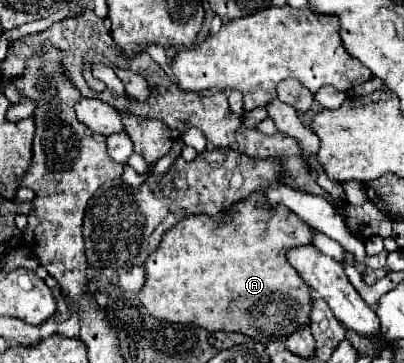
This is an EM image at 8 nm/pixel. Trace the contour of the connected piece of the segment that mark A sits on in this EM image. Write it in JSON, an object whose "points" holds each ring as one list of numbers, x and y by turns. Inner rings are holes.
{"points":[[255,191,241,203,235,203,221,225,207,215,191,215,173,227,173,231,167,231,159,249,145,261,147,283,139,293,141,303,157,319,199,325,207,331,243,333,261,343,285,341,291,333,309,325,313,309,311,287,291,267,287,251,311,245,313,233,315,229,285,205,269,205,265,193,261,191]]}

